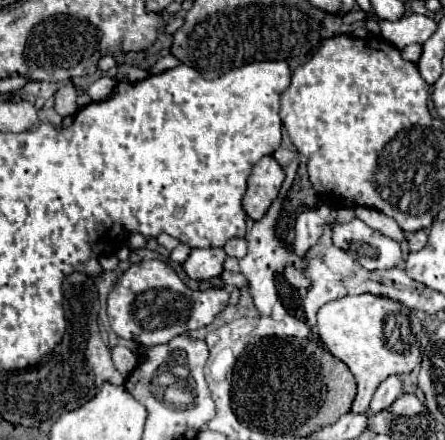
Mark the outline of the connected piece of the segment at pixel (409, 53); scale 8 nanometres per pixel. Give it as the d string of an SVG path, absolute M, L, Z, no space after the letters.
M408 44L406 48L400 50L400 54L402 54L404 60L410 60L410 62L416 64L420 60L420 56L422 56L422 46L420 44Z

